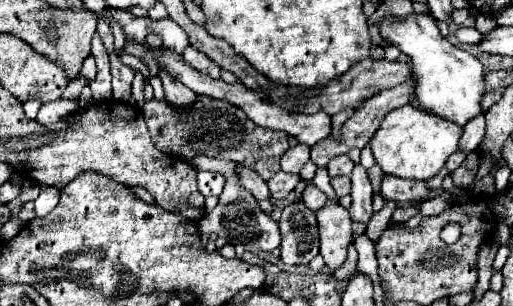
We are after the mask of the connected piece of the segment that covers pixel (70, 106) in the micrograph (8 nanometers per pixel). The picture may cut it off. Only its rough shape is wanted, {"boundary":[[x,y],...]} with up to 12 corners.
{"boundary":[[55,100],[41,106],[37,122],[55,124],[79,110],[79,100]]}

